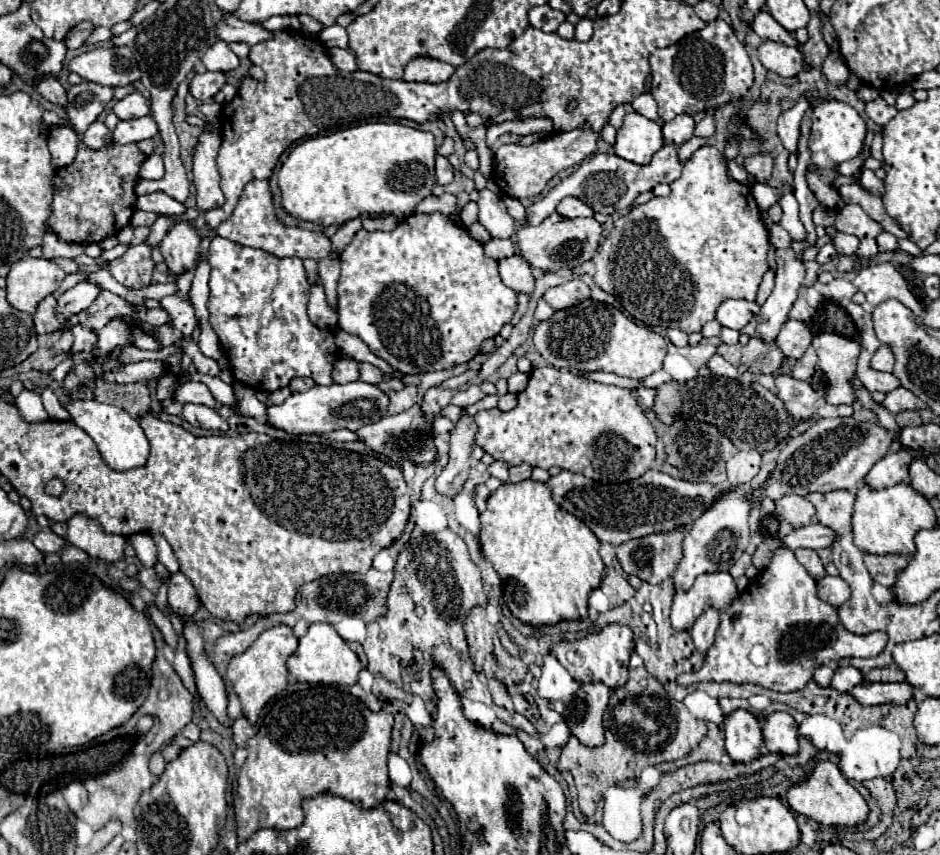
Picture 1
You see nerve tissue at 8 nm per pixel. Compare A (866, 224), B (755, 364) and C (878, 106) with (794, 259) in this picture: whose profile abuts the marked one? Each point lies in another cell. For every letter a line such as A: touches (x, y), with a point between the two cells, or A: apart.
A: apart
B: touches (763, 339)
C: apart

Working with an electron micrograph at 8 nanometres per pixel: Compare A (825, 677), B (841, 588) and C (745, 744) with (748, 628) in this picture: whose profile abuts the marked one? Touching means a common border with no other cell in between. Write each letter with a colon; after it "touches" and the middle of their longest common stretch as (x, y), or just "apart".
A: touches (819, 666)
B: touches (823, 599)
C: apart

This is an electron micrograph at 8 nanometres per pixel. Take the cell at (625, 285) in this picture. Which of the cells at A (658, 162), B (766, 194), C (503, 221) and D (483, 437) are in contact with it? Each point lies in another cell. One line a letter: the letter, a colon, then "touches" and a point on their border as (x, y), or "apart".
A: touches (679, 176)
B: touches (754, 198)
C: apart
D: apart

